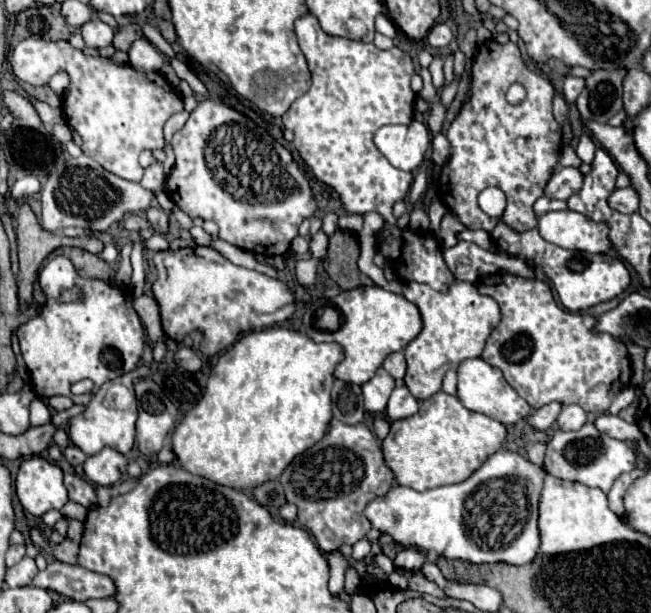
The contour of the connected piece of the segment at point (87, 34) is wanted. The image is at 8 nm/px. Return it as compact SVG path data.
M93 18L81 26L81 36L85 40L85 46L89 46L89 48L99 50L99 48L109 46L113 40L113 34L115 34L113 28L107 26L105 22L101 22L99 18Z

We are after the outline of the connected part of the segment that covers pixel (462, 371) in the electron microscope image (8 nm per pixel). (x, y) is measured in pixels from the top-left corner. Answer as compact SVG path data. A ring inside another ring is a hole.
M471 358L459 364L457 368L459 374L459 384L457 384L457 398L463 402L465 408L473 410L473 412L481 412L493 420L499 420L503 424L515 424L523 418L529 416L531 408L527 406L527 402L507 384L507 380L503 378L501 370L495 370L493 366L489 366L487 362L483 362L481 358Z

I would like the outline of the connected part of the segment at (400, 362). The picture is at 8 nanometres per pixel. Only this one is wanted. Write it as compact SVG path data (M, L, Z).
M393 352L393 354L389 354L387 358L385 358L385 362L383 362L383 368L395 378L395 380L399 380L399 378L403 378L405 376L405 356L403 356L403 352Z

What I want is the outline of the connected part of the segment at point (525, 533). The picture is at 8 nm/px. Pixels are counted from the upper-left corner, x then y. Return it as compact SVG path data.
M499 450L493 456L487 458L487 462L475 470L465 482L451 484L451 486L439 486L425 492L417 492L407 486L393 486L385 496L375 498L369 502L365 516L383 534L389 534L397 544L409 548L417 548L423 554L429 554L435 550L437 556L445 558L459 558L473 564L529 564L537 550L539 550L539 528L537 528L537 510L539 510L539 494L543 486L545 470L537 468L523 456Z

